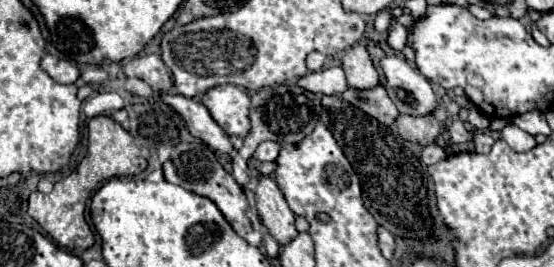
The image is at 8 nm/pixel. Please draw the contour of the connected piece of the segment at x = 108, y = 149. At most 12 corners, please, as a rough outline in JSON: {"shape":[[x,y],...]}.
{"shape":[[109,116],[88,126],[87,156],[29,214],[63,248],[91,248],[91,192],[147,168]]}

